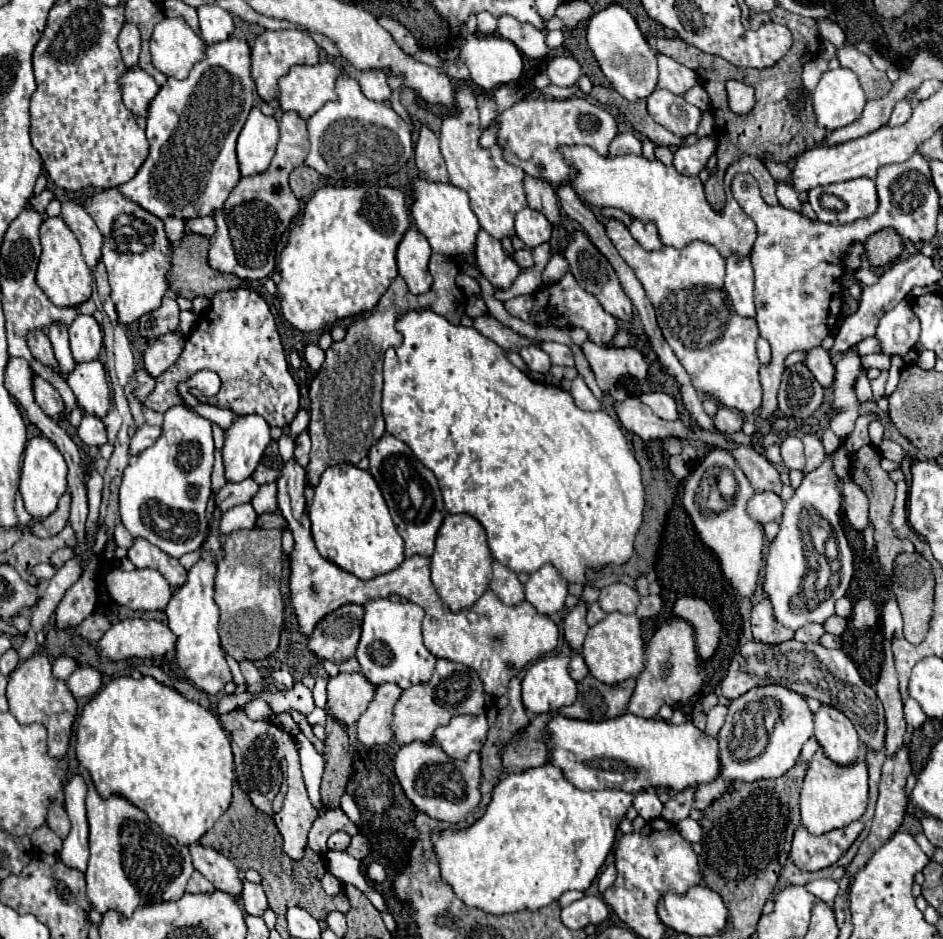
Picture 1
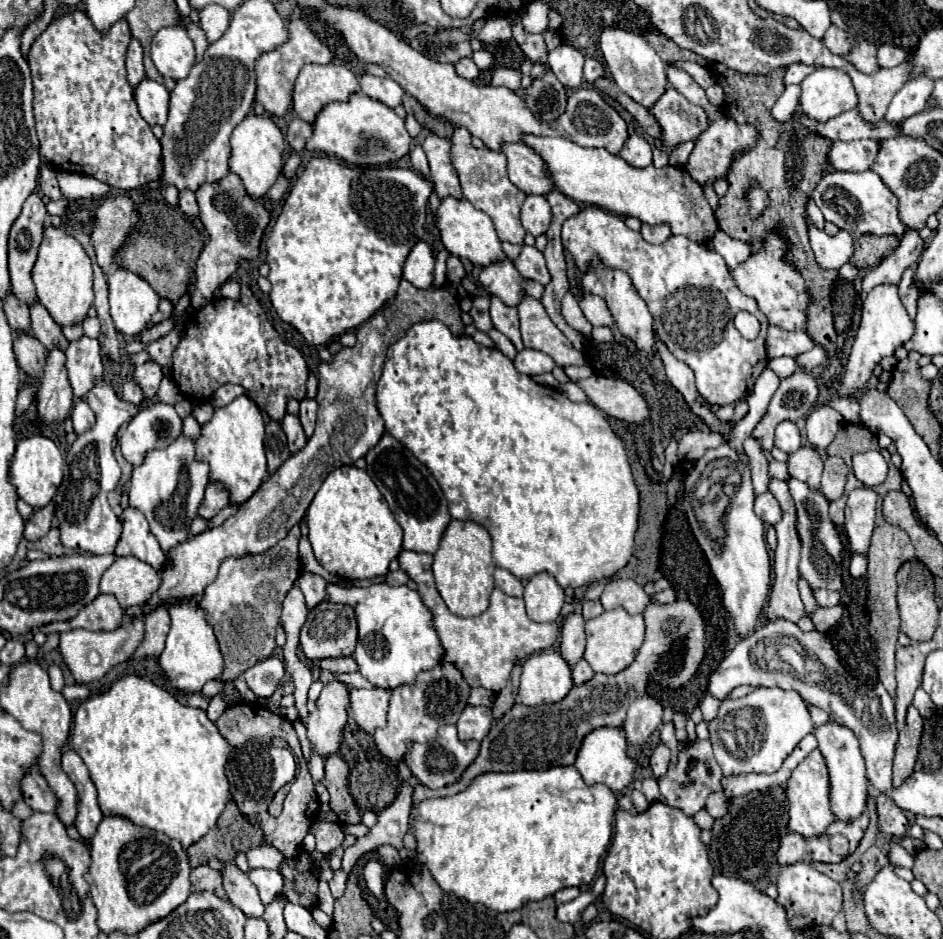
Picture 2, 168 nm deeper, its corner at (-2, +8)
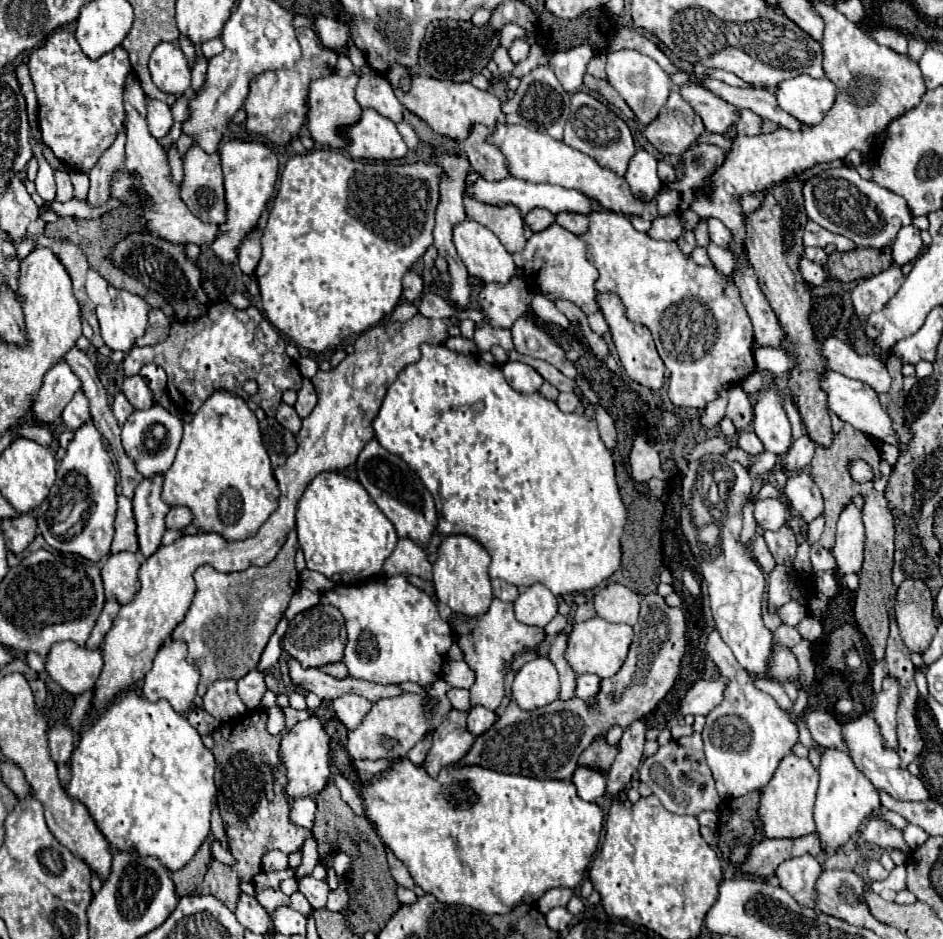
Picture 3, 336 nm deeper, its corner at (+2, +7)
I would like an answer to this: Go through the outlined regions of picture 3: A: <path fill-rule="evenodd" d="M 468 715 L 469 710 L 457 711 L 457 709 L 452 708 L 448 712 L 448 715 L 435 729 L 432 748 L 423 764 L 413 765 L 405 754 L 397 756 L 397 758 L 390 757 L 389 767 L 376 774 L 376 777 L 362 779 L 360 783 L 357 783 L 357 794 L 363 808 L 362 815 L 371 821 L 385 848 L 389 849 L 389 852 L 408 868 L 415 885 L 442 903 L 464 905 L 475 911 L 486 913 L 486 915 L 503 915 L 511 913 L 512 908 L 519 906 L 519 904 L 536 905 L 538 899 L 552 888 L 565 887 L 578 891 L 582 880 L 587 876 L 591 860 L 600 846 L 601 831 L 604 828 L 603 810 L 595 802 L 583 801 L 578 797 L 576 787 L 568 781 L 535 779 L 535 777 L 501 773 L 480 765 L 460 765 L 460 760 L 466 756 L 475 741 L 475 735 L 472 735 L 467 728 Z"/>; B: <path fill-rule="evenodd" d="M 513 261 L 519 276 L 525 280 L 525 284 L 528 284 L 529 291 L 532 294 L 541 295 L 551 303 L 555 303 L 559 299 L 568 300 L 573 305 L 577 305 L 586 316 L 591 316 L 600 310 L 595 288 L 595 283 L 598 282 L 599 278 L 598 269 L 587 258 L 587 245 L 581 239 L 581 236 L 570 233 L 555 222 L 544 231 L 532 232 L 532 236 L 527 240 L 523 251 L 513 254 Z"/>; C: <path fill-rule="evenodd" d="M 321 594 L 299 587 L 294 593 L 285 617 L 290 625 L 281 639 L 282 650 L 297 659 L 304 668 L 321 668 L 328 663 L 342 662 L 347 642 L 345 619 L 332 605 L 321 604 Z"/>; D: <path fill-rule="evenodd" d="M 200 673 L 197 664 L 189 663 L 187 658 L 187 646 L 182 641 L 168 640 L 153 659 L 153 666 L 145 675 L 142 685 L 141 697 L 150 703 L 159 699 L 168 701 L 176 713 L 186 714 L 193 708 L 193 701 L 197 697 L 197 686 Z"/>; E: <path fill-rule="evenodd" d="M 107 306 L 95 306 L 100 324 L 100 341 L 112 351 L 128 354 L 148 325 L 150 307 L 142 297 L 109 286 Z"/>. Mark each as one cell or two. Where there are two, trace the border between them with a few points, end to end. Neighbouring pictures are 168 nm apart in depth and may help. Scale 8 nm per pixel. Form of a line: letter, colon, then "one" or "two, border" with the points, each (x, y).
A: two, border (422, 764), (432, 776), (442, 766), (453, 763), (458, 764)
B: one
C: two, border (319, 603), (298, 612), (289, 620)
D: one
E: one

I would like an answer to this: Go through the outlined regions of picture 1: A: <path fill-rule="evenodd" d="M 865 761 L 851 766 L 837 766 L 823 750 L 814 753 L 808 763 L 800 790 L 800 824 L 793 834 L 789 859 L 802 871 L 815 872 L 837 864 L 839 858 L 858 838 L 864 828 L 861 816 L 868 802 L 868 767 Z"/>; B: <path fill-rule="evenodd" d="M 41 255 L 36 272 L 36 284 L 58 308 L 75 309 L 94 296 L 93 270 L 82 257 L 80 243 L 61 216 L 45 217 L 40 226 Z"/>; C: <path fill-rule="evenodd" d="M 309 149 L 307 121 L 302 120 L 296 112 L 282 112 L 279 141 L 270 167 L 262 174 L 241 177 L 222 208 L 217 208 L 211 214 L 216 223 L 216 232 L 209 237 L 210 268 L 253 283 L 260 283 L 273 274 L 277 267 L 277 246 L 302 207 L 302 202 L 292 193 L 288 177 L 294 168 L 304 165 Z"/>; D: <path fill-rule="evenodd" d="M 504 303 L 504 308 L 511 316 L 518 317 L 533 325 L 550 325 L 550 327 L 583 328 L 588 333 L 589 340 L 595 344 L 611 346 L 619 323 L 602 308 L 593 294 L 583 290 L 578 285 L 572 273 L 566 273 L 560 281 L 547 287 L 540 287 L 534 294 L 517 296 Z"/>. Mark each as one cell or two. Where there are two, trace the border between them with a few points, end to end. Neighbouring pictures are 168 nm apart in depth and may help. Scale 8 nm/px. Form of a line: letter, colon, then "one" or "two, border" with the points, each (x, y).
A: two, border (860, 819), (819, 835), (813, 835), (800, 827)
B: one
C: one
D: one

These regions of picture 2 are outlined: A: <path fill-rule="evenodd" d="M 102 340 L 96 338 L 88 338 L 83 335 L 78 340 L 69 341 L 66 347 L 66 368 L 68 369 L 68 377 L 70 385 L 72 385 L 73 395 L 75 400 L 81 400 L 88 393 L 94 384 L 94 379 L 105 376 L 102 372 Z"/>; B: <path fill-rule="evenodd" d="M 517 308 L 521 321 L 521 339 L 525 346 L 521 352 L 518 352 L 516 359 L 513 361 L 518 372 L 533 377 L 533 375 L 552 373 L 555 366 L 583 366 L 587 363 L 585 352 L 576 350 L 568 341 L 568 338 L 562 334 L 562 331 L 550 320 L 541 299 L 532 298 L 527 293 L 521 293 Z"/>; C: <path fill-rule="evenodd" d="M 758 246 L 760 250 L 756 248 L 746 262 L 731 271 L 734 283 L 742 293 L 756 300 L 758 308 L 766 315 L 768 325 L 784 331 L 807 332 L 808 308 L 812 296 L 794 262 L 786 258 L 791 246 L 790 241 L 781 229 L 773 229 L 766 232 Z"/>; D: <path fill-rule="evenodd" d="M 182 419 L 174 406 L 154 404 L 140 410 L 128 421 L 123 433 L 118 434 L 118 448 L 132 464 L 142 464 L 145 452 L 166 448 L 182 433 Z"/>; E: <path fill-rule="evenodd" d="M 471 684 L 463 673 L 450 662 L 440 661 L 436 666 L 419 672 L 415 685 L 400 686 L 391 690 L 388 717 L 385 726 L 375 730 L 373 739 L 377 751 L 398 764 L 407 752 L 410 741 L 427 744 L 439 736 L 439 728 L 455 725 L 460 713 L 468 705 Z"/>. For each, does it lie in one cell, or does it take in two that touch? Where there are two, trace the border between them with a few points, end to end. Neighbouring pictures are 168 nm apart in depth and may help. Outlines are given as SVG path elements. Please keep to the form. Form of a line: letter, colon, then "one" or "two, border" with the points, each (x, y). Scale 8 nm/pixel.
A: one
B: two, border (525, 348), (532, 347), (544, 351), (557, 365)
C: one
D: one
E: one

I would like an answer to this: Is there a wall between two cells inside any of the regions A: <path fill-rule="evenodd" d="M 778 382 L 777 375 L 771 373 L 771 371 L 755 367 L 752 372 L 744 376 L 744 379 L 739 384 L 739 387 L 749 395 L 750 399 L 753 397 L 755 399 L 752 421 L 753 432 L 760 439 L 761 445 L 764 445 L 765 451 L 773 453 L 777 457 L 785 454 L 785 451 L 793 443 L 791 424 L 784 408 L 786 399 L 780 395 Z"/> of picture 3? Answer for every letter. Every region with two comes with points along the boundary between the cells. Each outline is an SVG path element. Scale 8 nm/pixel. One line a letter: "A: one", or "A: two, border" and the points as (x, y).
A: one

